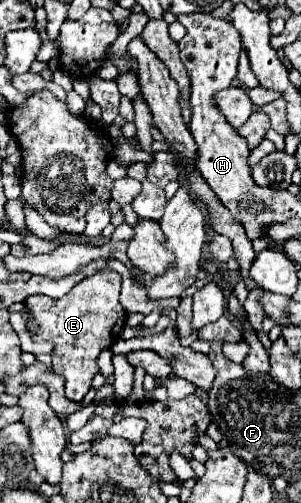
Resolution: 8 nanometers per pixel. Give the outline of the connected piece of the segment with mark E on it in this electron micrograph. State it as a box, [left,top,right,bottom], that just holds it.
[25,270,125,402]

